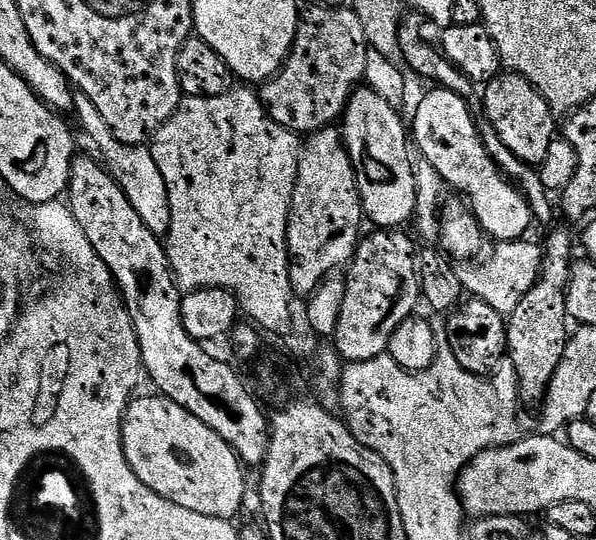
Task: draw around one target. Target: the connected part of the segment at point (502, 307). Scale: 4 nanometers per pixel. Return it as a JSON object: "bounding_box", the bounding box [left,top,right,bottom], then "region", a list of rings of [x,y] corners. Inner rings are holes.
{"bounding_box":[459,242,543,317],"region":[[[496,242],[495,252],[491,256],[488,254],[482,261],[471,261],[460,266],[459,281],[463,284],[464,292],[468,296],[485,301],[485,305],[497,309],[497,313],[505,317],[511,316],[513,309],[521,305],[521,297],[525,297],[525,293],[533,289],[533,285],[539,280],[539,272],[543,269],[543,247],[527,242]]]}

